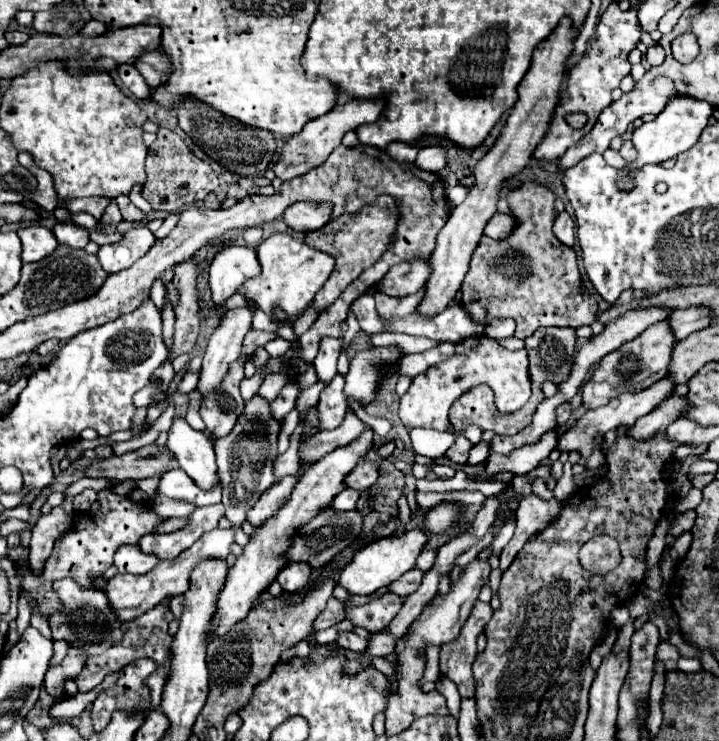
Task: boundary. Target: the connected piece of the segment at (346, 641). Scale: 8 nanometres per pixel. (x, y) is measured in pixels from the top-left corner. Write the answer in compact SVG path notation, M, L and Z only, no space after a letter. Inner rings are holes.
M342 632L342 634L340 634L340 638L338 638L338 644L340 644L342 648L352 650L352 652L364 652L368 642L366 642L366 640L362 640L360 636L356 636L354 632Z

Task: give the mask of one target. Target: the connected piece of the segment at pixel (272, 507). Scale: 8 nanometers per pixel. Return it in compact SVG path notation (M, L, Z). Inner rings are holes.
M286 476L282 478L278 484L272 484L262 496L260 500L248 510L246 520L252 526L260 526L268 516L272 516L278 508L282 508L282 504L286 504L286 500L290 498L290 492L296 484L298 476Z

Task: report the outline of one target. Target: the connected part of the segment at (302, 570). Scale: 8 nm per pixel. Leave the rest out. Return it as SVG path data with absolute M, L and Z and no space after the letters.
M292 562L292 564L286 564L286 568L282 568L282 572L278 574L278 582L286 592L294 592L302 588L302 584L306 584L308 576L310 576L308 562Z

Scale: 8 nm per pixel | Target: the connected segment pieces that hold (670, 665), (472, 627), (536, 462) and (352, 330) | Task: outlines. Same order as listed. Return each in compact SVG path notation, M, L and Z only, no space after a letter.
M660 642L658 644L658 652L656 652L656 658L662 660L666 664L666 670L676 670L676 662L678 662L678 650L668 644L668 642Z
M478 600L458 640L442 646L440 650L440 674L450 678L458 686L458 692L462 698L474 696L472 662L476 658L476 638L490 622L490 618L492 618L490 604L484 604Z
M554 428L554 430L548 430L536 444L526 444L508 456L490 454L484 464L484 470L488 472L488 476L496 476L502 472L510 472L514 476L528 474L536 470L558 446L558 436L560 436L558 428Z
M351 310L348 312L348 318L346 322L349 328L344 336L344 342L342 345L342 350L340 350L340 352L344 352L348 349L355 335L361 330L359 322Z

